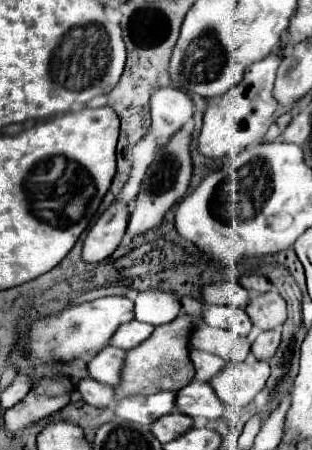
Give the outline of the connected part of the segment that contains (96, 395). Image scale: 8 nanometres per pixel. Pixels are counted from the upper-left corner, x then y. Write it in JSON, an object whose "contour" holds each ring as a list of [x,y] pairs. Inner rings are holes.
{"contour":[[[83,377],[77,385],[77,391],[81,393],[83,401],[93,407],[107,407],[115,399],[115,389],[109,385],[103,385],[91,377]]]}

